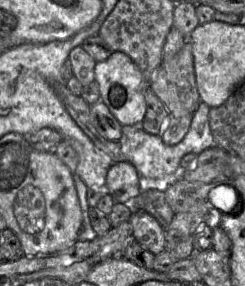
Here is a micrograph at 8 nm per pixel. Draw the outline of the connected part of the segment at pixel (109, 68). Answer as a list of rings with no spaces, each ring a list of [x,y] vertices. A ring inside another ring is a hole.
[[[112,52],[106,61],[95,65],[95,80],[101,100],[122,126],[140,126],[146,113],[145,89],[147,81],[136,63],[125,53]]]

